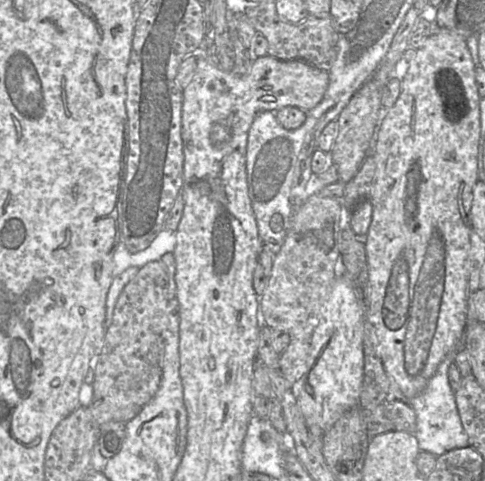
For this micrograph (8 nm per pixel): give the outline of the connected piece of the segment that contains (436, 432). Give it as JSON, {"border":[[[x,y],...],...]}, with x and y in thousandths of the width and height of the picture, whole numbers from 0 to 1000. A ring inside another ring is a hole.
{"border":[[[955,711],[930,730],[905,757],[899,773],[885,790],[876,809],[847,830],[858,863],[858,892],[854,904],[868,938],[880,938],[897,948],[907,948],[928,936],[967,927],[967,909],[959,896],[942,850],[938,815],[924,788],[924,769],[936,742]]]}

